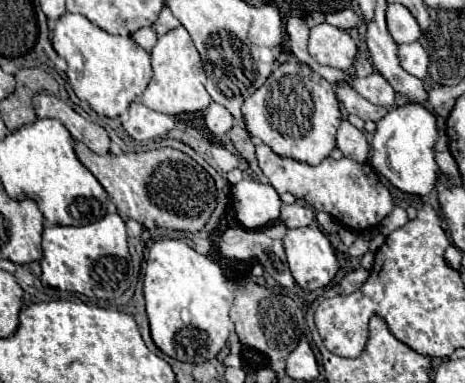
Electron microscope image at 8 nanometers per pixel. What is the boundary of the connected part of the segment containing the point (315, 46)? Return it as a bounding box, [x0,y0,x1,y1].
[308,23,356,71]

